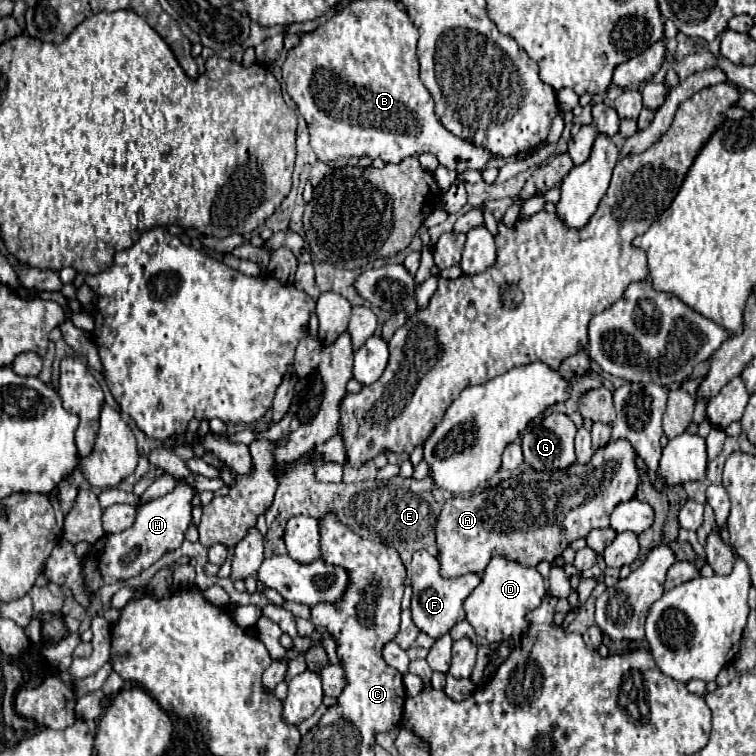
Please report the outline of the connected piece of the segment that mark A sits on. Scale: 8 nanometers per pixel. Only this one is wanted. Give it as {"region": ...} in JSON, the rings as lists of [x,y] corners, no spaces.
{"region":[[[611,440],[607,446],[599,448],[587,464],[573,464],[565,470],[555,472],[525,470],[523,474],[503,480],[497,486],[487,488],[471,498],[447,500],[437,520],[441,576],[457,578],[469,572],[483,574],[483,570],[495,556],[503,556],[523,566],[537,566],[543,560],[553,562],[573,540],[585,538],[595,528],[607,528],[611,510],[635,496],[635,490],[639,486],[639,470],[635,458],[637,454],[627,440]]]}

